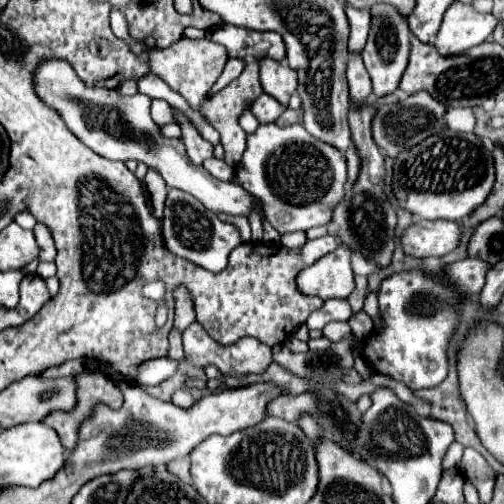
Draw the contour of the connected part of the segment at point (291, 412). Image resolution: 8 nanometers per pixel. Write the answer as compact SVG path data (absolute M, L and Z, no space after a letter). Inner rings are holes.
M305 392L299 396L277 396L267 404L267 416L277 416L287 422L295 422L299 414L317 414L317 394Z

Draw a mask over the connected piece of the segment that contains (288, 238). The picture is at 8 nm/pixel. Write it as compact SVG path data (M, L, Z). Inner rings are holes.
M293 232L293 234L283 234L281 236L281 244L285 248L301 248L305 242L307 242L307 238L305 238L303 232Z

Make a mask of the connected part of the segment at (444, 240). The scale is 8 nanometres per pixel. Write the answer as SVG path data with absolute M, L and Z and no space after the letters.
M419 220L411 224L399 240L407 256L415 256L415 258L437 256L439 258L449 254L459 244L459 234L461 234L461 228L455 222Z

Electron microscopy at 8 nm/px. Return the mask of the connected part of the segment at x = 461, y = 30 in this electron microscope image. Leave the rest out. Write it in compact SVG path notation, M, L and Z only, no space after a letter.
M453 2L443 16L435 48L443 56L463 54L469 48L483 44L497 26L497 22L499 20L493 14L481 14L475 12L469 4Z

